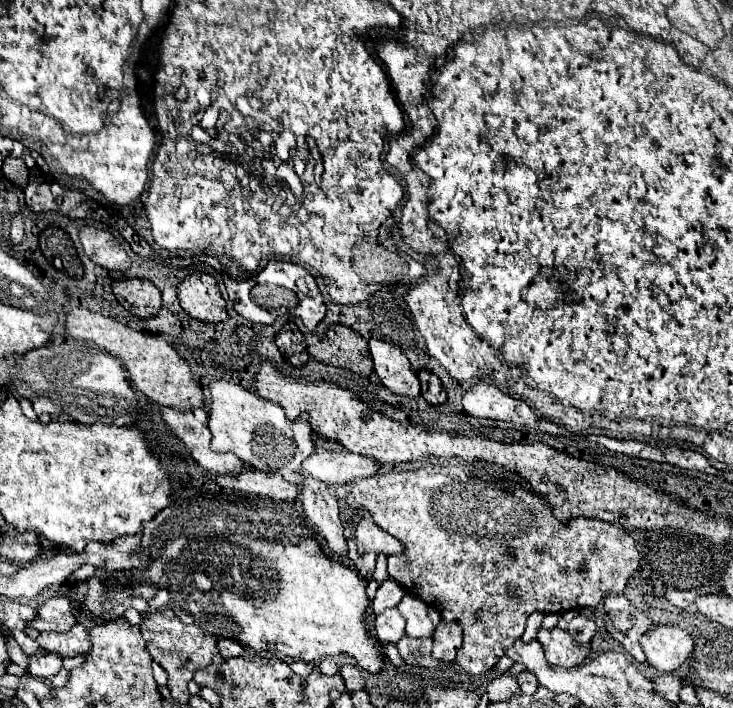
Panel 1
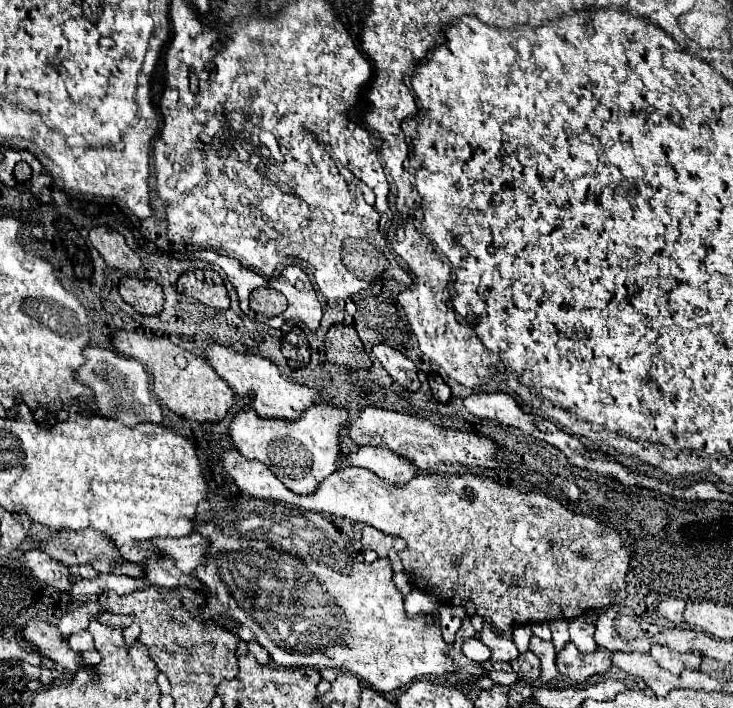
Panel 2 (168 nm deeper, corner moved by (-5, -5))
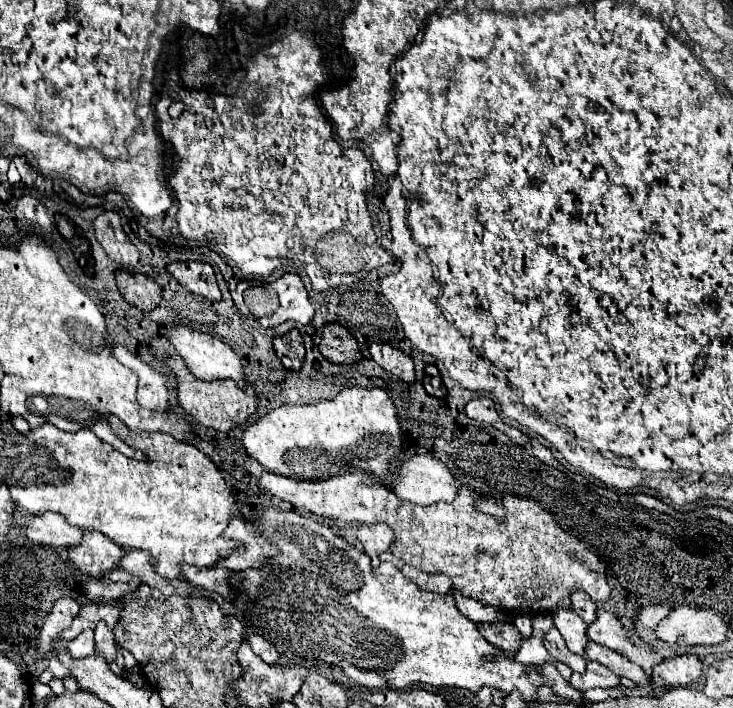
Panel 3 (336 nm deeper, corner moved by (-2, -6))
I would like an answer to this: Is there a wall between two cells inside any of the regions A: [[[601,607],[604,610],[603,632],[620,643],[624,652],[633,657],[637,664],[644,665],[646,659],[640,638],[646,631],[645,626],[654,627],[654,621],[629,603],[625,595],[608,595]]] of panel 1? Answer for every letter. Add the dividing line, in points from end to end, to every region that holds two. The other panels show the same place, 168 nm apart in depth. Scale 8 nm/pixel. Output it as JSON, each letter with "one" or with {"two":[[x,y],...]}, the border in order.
{"A":"one"}

